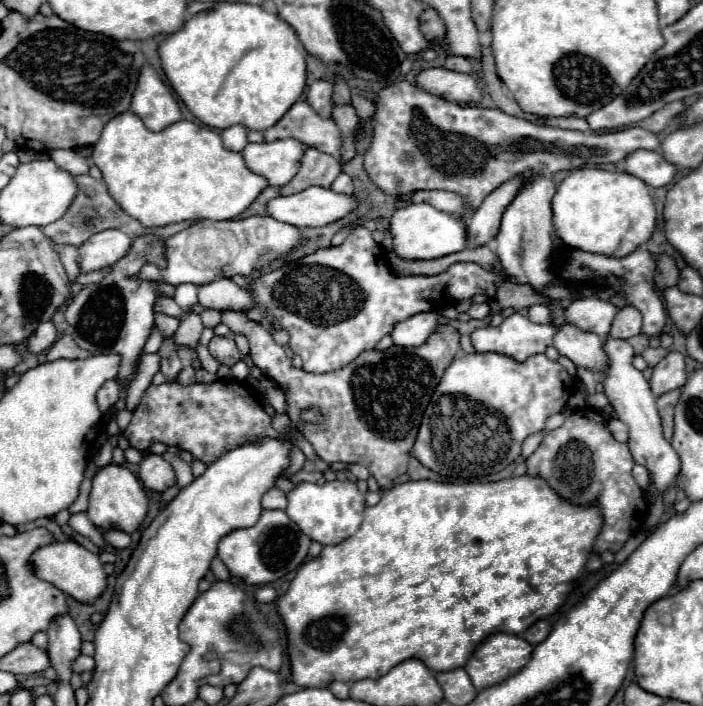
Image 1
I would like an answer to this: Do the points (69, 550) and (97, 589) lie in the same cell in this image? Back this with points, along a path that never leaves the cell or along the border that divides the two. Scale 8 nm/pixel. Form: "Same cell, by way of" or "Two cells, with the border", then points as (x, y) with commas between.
Same cell, by way of (85, 577)

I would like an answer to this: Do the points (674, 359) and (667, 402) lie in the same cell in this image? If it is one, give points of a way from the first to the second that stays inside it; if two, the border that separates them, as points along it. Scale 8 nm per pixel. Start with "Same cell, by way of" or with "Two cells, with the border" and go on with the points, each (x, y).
Two cells, with the border (657, 398), (660, 397), (660, 395), (667, 393), (668, 391), (673, 391), (674, 389), (681, 390)

